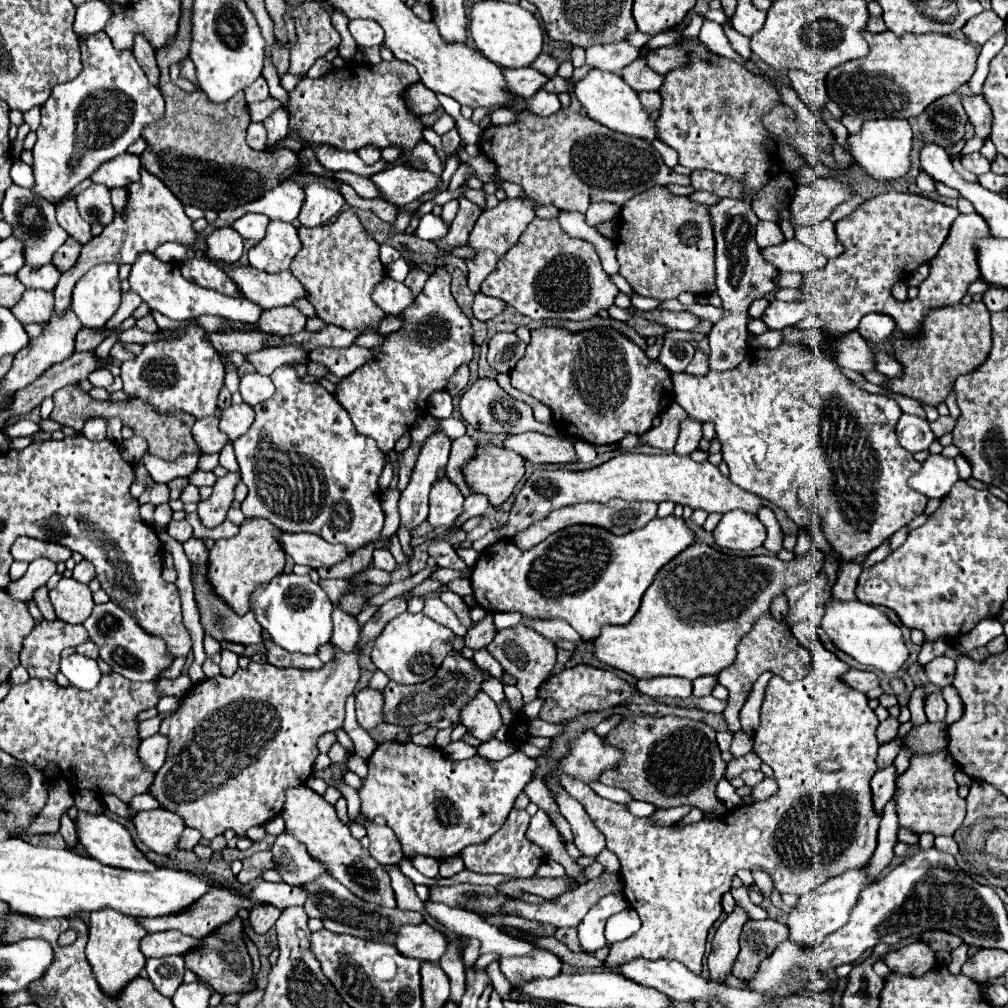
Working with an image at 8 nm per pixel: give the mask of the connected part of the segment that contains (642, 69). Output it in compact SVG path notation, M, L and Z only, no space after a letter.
M639 54L639 58L635 62L631 62L627 68L623 68L623 80L637 92L643 92L643 90L655 90L659 92L659 86L663 84L663 76L653 72L643 54Z

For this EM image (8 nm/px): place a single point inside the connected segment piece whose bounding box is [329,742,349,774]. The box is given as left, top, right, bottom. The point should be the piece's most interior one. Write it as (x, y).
(337, 753)

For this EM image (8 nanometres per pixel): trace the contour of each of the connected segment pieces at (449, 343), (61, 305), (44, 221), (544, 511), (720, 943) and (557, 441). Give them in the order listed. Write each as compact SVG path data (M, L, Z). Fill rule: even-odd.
M459 200L459 212L443 238L433 240L437 246L435 272L429 276L423 292L415 298L411 308L403 312L405 324L395 336L387 336L383 346L375 348L375 360L355 370L351 376L337 384L335 398L349 412L355 428L377 442L387 454L395 442L413 426L413 422L425 412L427 396L435 390L443 390L461 364L469 364L473 358L473 330L469 318L459 310L451 296L451 276L443 264L443 258L453 248L465 246L469 234L481 216L481 208L467 200Z
M141 168L141 180L127 186L127 206L119 212L115 210L113 222L105 226L101 236L93 238L91 244L83 246L79 260L73 268L69 268L65 274L61 274L53 294L55 294L55 310L63 312L71 304L71 292L77 284L77 280L95 264L101 262L117 262L117 264L133 264L139 254L153 252L159 244L165 242L181 242L185 246L191 246L195 254L205 254L207 246L205 240L195 240L197 232L191 228L191 220L183 212L183 204L171 194L171 190L153 174L149 174L145 168Z
M15 184L9 186L5 192L1 212L3 212L3 220L13 226L13 234L23 236L23 240L27 240L25 256L27 256L29 266L49 264L55 250L67 240L67 232L63 232L63 228L59 228L59 224L55 220L55 206L43 204L43 200L35 200L35 196L31 196L29 188L21 188Z
M675 452L671 454L617 454L609 462L595 466L591 470L583 472L571 472L571 470L535 470L521 492L517 494L517 500L511 508L509 520L505 526L497 530L489 531L483 538L473 542L472 547L478 552L483 552L498 540L505 540L515 536L517 532L525 530L527 526L535 524L535 520L543 520L543 516L549 516L555 508L571 506L571 504L583 504L583 502L607 502L611 498L621 500L637 500L637 502L673 502L679 506L689 506L693 510L701 508L705 512L717 512L725 514L733 508L741 508L749 514L757 514L765 502L751 494L741 490L739 486L731 484L727 476L719 472L717 466L713 466L709 460L697 464L689 456L679 456Z
M735 906L735 910L717 928L715 938L713 938L713 948L707 958L709 978L713 982L723 984L725 978L731 974L733 962L739 954L739 934L745 922L747 922L745 912L739 906Z
M537 432L515 434L505 440L505 448L521 454L533 464L569 464L577 462L573 442L567 438L551 438Z

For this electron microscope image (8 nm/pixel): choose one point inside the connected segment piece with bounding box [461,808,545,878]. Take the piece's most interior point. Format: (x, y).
(509, 852)

